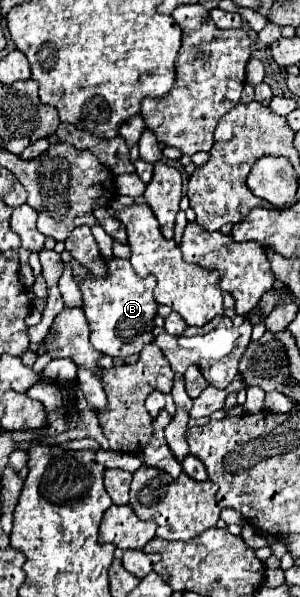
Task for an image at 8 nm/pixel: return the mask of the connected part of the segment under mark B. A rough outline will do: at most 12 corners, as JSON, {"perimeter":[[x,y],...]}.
{"perimeter":[[128,260],[80,282],[90,342],[106,356],[154,340],[156,278]]}

